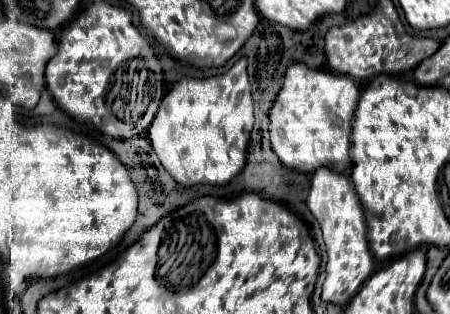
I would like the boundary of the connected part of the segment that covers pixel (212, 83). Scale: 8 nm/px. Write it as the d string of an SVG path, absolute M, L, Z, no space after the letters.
M243 56L225 74L175 82L149 126L149 140L177 184L223 186L245 166L251 128L253 100L247 80L247 58Z

